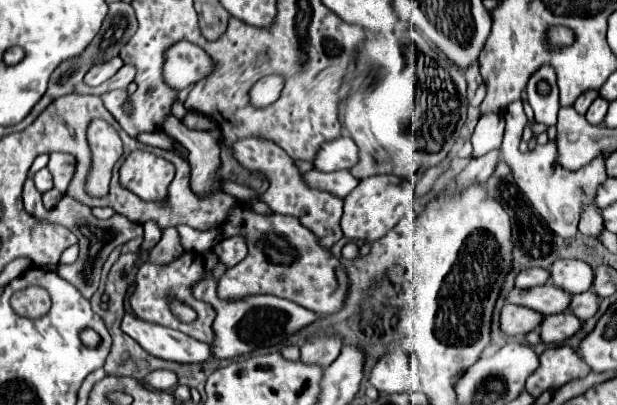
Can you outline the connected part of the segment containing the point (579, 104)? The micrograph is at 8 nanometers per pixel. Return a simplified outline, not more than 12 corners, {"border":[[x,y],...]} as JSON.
{"border":[[584,91],[574,101],[580,115],[588,111],[590,103],[598,97],[598,91]]}

